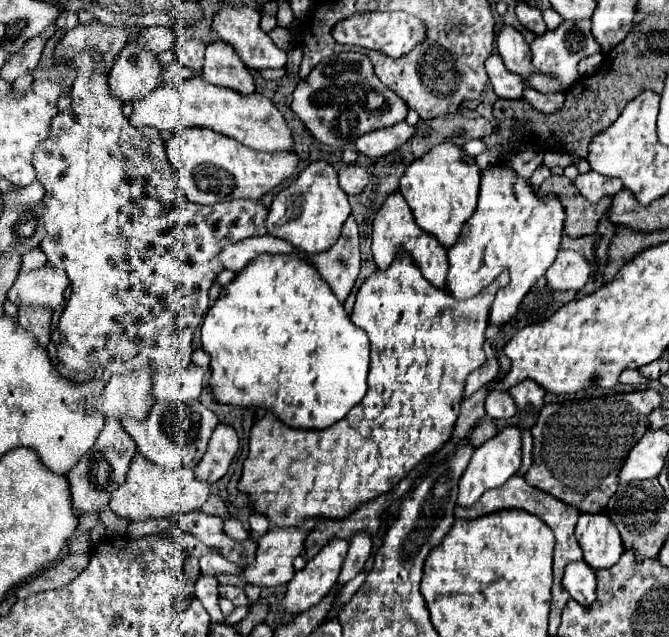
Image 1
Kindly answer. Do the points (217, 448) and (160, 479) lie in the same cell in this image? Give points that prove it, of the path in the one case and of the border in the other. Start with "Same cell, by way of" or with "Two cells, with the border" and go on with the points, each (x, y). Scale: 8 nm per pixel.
Two cells, with the border (194, 469), (198, 479), (204, 480), (204, 483), (211, 485)

